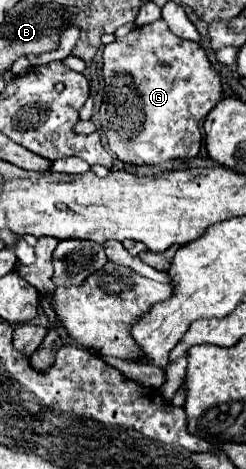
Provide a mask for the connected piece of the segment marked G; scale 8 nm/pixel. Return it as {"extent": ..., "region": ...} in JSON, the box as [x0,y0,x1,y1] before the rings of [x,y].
{"extent":[98,19,222,165],"region":[[[160,19],[160,21],[150,23],[150,25],[132,29],[126,37],[120,37],[120,39],[112,41],[110,45],[104,47],[104,55],[102,55],[102,57],[104,57],[104,67],[102,67],[102,71],[104,71],[104,83],[106,83],[106,87],[104,87],[104,101],[102,101],[100,111],[98,111],[98,123],[100,123],[100,129],[104,131],[104,135],[108,137],[110,151],[112,151],[118,159],[122,159],[122,161],[126,161],[126,163],[130,163],[130,165],[160,165],[160,163],[164,163],[164,161],[168,161],[168,159],[174,159],[174,157],[182,157],[182,159],[192,159],[192,157],[196,157],[198,151],[200,151],[200,147],[202,147],[202,131],[200,131],[200,125],[202,125],[204,117],[210,113],[210,109],[212,109],[212,107],[220,101],[220,97],[222,97],[222,75],[212,67],[212,63],[210,63],[206,51],[204,51],[198,43],[192,43],[192,41],[186,41],[186,39],[176,37],[176,35],[168,29],[166,21]]]}

